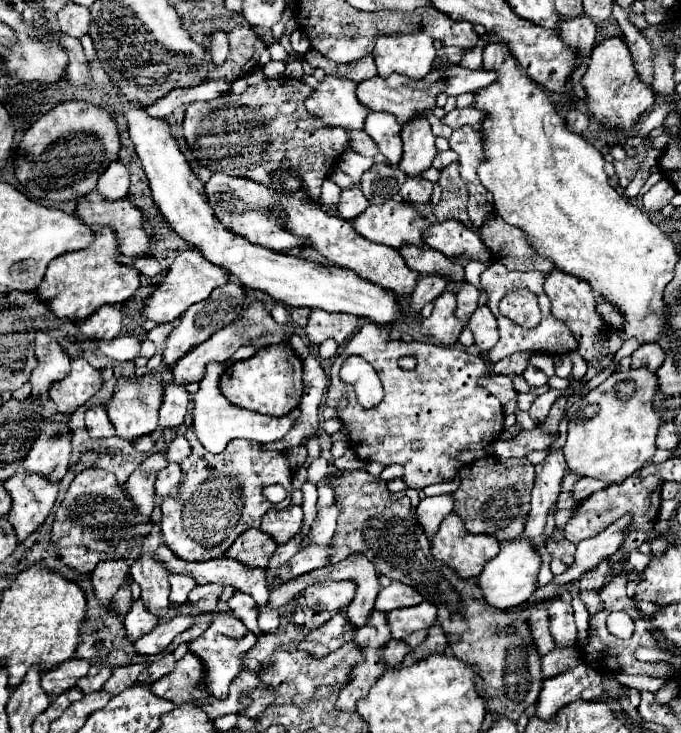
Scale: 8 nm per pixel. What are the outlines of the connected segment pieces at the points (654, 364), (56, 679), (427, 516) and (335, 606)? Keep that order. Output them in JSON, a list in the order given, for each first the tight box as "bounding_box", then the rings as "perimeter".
[{"bounding_box":[631,343,665,373],"perimeter":[[[649,343],[649,345],[641,345],[631,357],[633,357],[633,363],[631,363],[633,369],[647,367],[649,371],[655,373],[665,361],[665,351],[657,343]]]},{"bounding_box":[41,659,91,699],"perimeter":[[[69,659],[41,675],[41,689],[49,695],[49,699],[57,699],[61,693],[75,687],[75,683],[87,675],[89,667],[91,665],[83,659]]]},{"bounding_box":[415,495,453,539],"perimeter":[[[439,495],[439,497],[425,497],[421,499],[415,515],[427,533],[429,539],[433,539],[439,531],[441,521],[453,511],[453,499],[451,495]]]},{"bounding_box":[301,581,355,611],"perimeter":[[[321,581],[307,587],[301,595],[313,611],[341,611],[353,601],[355,589],[355,583],[349,581]]]}]

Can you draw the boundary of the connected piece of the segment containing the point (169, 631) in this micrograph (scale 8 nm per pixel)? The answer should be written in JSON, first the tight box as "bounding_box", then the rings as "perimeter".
{"bounding_box":[133,615,193,655],"perimeter":[[[177,615],[175,619],[159,621],[159,625],[151,633],[143,635],[141,639],[137,639],[133,643],[135,653],[137,655],[157,655],[157,653],[163,653],[167,649],[167,645],[179,633],[189,629],[191,625],[193,625],[193,617],[189,617],[189,615]]]}

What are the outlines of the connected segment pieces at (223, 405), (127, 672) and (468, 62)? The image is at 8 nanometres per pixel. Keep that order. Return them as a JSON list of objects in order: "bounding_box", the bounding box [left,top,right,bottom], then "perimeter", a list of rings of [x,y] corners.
[{"bounding_box":[191,361,293,453],"perimeter":[[[217,361],[207,363],[205,377],[199,381],[199,391],[194,394],[194,407],[191,411],[193,423],[191,425],[195,429],[199,443],[209,453],[221,453],[227,447],[227,443],[233,439],[249,439],[249,441],[257,441],[257,443],[269,443],[269,441],[277,441],[283,435],[287,435],[287,431],[293,427],[293,421],[289,415],[271,417],[271,415],[261,415],[255,411],[233,407],[219,391],[219,377],[223,371],[225,371],[223,363],[217,363]]]},{"bounding_box":[103,663,145,695],"perimeter":[[[143,663],[139,665],[129,665],[129,667],[117,667],[117,671],[113,671],[111,679],[103,685],[103,689],[111,695],[119,695],[121,691],[125,691],[127,687],[131,687],[137,681],[137,675],[145,669]]]},{"bounding_box":[459,39,487,69],"perimeter":[[[481,39],[479,45],[475,45],[473,49],[467,49],[467,51],[463,53],[463,59],[459,61],[459,65],[461,65],[461,67],[467,67],[467,69],[479,69],[479,67],[481,67],[481,53],[483,53],[485,45],[487,45],[487,43]]]}]

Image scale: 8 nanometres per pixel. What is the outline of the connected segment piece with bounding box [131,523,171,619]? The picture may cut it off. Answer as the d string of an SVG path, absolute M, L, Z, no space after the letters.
M155 523L153 533L145 539L143 555L131 565L131 577L141 587L141 601L145 607L165 619L169 613L169 571L153 559L153 551L161 545L161 527Z

